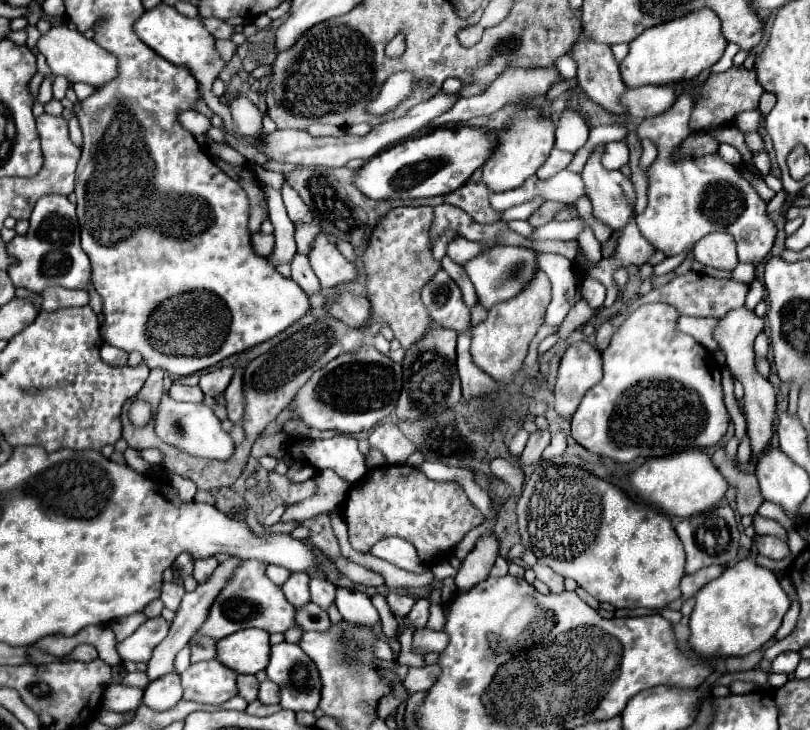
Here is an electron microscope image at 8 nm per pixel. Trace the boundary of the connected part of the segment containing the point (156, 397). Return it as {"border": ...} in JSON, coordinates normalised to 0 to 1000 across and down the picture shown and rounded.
{"border":[[[190,504],[185,507],[185,515],[180,521],[180,526],[175,529],[173,534],[173,545],[183,545],[188,559],[195,559],[195,551],[200,545],[200,537],[202,537],[202,529],[200,529],[200,518],[202,518],[202,507],[200,504]]]}

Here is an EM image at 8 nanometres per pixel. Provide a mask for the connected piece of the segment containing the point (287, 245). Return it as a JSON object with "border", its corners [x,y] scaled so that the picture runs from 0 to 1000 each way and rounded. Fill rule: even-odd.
{"border":[[[326,255],[328,266],[331,266],[331,288],[333,288],[333,304],[338,310],[338,342],[328,351],[328,356],[343,367],[346,362],[358,362],[363,348],[365,348],[365,337],[363,337],[363,307],[358,304],[353,285],[348,279],[348,268],[343,260],[336,260],[331,255]]]}

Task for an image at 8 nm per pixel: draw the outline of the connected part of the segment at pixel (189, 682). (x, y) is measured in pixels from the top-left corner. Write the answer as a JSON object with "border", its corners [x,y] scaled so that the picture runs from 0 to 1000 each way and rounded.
{"border":[[[269,904],[235,910],[222,929],[227,940],[227,956],[247,964],[272,967],[294,951],[294,923]]]}

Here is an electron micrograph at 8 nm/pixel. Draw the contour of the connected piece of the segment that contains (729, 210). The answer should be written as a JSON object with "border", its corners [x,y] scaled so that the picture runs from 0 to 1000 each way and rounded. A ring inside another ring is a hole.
{"border":[[[840,129],[835,142],[812,162],[798,162],[788,173],[790,189],[802,189],[812,200],[812,216],[805,222],[800,238],[800,285],[785,296],[790,318],[817,342],[822,351],[852,345],[854,337],[879,318],[899,318],[911,337],[911,356],[923,362],[941,362],[956,337],[960,318],[958,304],[946,290],[946,277],[928,260],[928,255],[914,244],[901,225],[889,219],[886,211],[872,211],[864,216],[830,219],[830,208],[844,189],[852,186],[849,164],[857,151],[857,134]]]}

